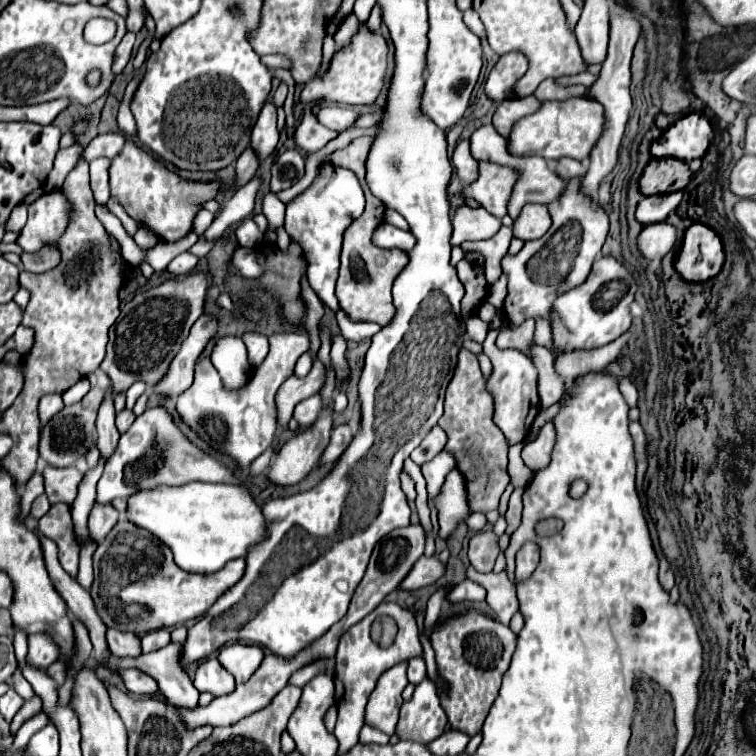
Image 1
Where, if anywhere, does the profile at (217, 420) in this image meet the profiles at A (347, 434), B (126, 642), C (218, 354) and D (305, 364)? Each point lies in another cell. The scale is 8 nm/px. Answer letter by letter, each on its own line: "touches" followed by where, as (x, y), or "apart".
A: apart
B: apart
C: touches (221, 380)
D: touches (296, 360)

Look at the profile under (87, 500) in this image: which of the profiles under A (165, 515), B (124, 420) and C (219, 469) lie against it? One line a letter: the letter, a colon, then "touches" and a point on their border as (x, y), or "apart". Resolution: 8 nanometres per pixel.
A: apart
B: apart
C: touches (98, 481)

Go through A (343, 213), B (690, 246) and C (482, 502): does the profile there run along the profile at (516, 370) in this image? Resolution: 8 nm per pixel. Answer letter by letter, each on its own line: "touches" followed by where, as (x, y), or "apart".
A: apart
B: apart
C: touches (494, 413)

